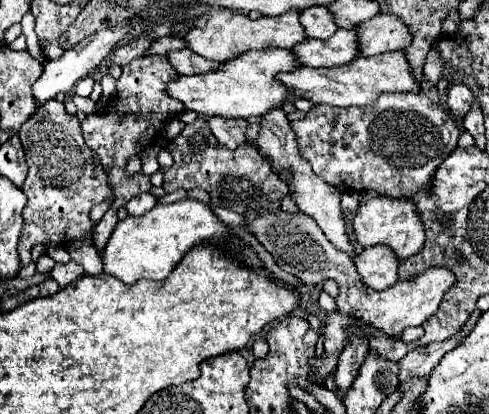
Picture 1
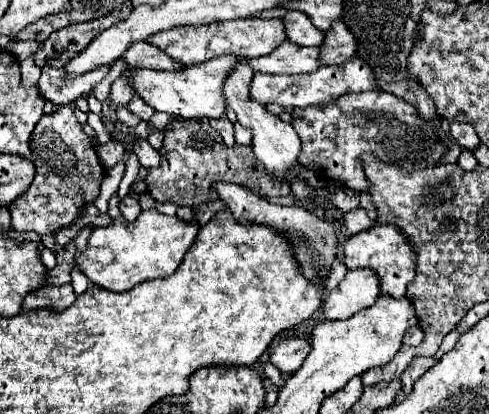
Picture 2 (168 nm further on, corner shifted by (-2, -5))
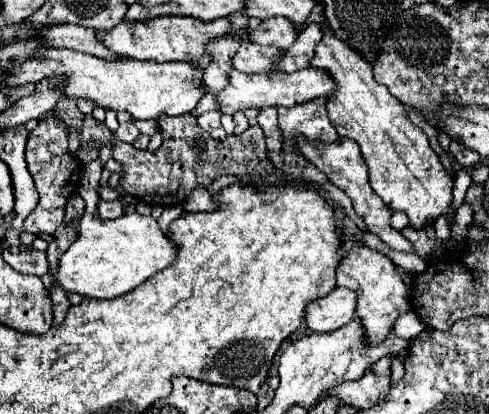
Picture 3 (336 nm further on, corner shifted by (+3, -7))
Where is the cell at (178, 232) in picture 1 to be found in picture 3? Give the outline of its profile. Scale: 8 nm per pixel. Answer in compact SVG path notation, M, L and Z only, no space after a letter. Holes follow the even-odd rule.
M100 151L100 157L82 169L82 183L78 183L78 193L86 201L86 213L80 221L76 241L64 255L60 255L58 267L58 285L64 287L64 291L74 291L94 299L116 299L132 291L158 271L170 267L178 255L176 243L172 243L172 239L160 231L156 219L150 215L146 217L140 213L124 213L114 221L104 221L98 217L100 177L104 163L110 157L110 151Z

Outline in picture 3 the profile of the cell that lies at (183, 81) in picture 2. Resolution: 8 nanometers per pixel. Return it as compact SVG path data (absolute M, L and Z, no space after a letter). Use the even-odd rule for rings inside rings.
M46 49L24 61L6 79L8 87L38 83L50 75L64 75L64 93L72 99L92 99L96 105L114 111L128 111L134 119L158 119L160 115L186 115L192 113L204 97L202 89L204 69L192 63L142 63L138 59L106 61L82 51Z

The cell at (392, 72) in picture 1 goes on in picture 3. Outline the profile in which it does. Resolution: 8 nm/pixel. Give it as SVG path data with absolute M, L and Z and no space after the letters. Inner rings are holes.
M302 69L296 73L282 73L282 71L272 71L266 75L246 75L246 73L230 73L230 85L226 87L226 91L222 91L218 95L218 103L220 103L220 113L228 113L234 115L236 111L246 111L246 109L262 109L262 107L292 107L292 105L300 105L306 103L310 99L316 97L328 97L336 91L336 81L332 79L332 75L328 75L328 71L324 69Z

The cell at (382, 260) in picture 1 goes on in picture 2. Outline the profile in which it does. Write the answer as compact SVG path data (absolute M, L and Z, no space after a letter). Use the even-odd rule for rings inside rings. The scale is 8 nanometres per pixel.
M371 269L347 271L345 279L325 297L323 313L329 321L349 319L379 297L379 277Z

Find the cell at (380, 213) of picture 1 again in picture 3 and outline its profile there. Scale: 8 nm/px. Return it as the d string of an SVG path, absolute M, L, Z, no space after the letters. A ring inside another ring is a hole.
M356 245L350 253L340 261L336 269L338 285L348 287L358 293L356 315L362 319L366 327L366 339L370 343L380 343L390 333L394 321L410 309L408 305L408 289L396 271L396 265L380 251L370 249L368 245Z

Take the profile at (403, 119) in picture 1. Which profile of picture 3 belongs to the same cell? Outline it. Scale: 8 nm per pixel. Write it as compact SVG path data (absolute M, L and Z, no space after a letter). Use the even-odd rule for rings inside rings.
M326 97L312 99L294 107L278 107L278 125L282 131L284 151L300 155L298 139L308 141L324 141L324 143L338 143L338 131L334 123L328 119L326 111Z

